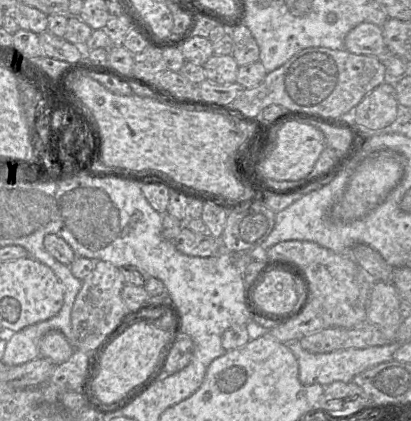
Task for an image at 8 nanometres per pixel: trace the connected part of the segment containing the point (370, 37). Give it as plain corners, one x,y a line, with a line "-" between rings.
370,22
357,25
346,35
344,49
353,54
374,56
382,62
389,56
382,28

